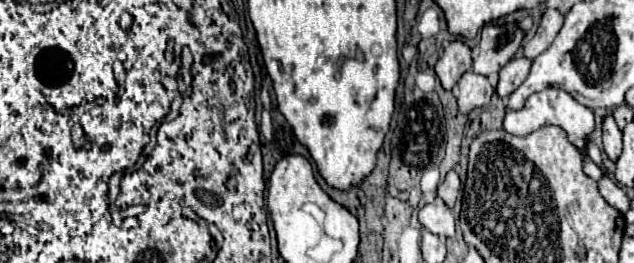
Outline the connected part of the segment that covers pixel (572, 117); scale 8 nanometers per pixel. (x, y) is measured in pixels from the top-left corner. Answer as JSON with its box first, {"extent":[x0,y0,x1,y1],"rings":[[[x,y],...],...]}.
{"extent":[503,87,595,153],"rings":[[[553,87],[543,89],[539,93],[533,93],[525,101],[525,107],[521,111],[507,111],[505,119],[503,119],[503,129],[513,133],[513,135],[529,135],[531,131],[535,131],[535,129],[539,129],[543,125],[557,125],[557,127],[561,127],[563,131],[567,131],[569,141],[585,153],[583,137],[587,137],[595,129],[595,119],[593,119],[593,111],[591,109],[587,109],[581,103],[577,103],[569,93],[553,89]]]}

